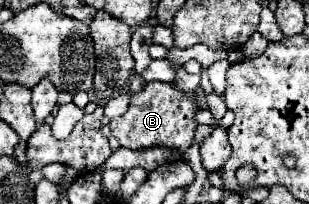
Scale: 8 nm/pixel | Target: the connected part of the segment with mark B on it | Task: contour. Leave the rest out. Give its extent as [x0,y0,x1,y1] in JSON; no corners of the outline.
[109,82,199,152]

